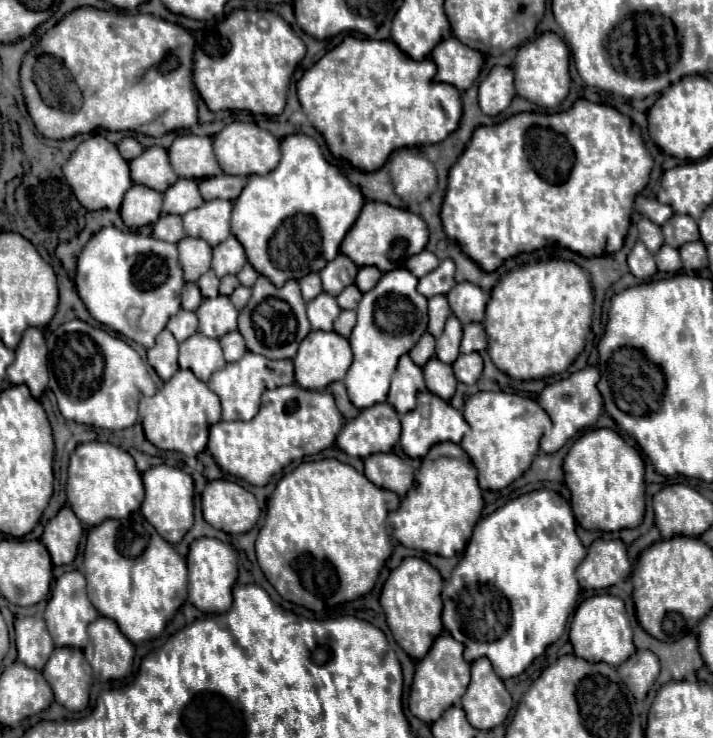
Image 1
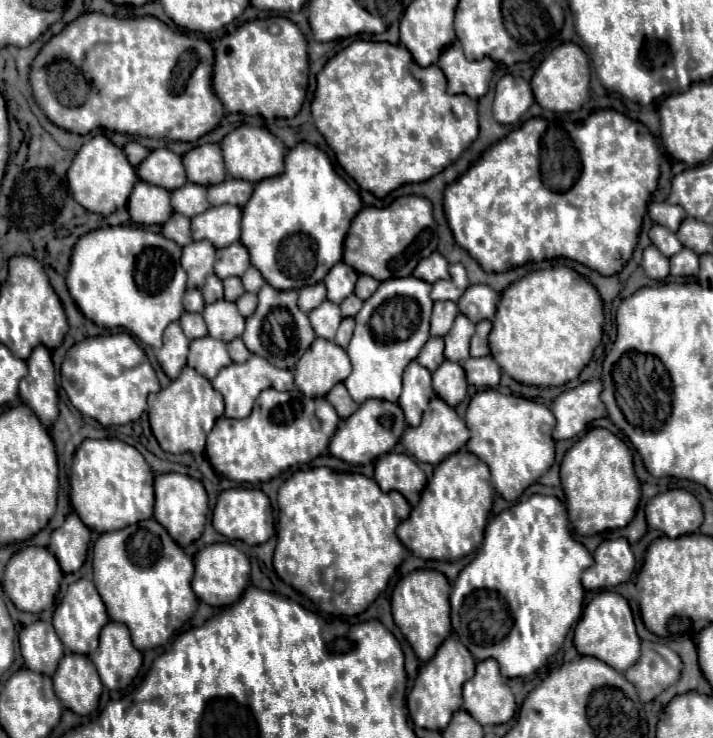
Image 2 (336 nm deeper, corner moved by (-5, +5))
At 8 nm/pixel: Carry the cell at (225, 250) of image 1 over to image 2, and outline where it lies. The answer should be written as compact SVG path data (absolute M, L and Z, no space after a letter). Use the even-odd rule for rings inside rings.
M232 243L224 249L216 251L216 265L214 265L214 273L220 279L226 277L242 277L244 269L248 269L250 265L250 257L248 257L248 249L242 243Z

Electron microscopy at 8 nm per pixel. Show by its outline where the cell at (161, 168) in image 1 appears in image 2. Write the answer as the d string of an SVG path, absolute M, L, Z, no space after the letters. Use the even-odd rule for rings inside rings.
M166 147L150 151L150 155L136 167L136 173L142 181L160 185L168 191L178 189L180 185L186 183L182 159Z

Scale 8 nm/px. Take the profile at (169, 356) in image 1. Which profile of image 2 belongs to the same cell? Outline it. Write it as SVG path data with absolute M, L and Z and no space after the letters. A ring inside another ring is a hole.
M178 323L168 325L168 329L164 331L164 345L158 351L156 359L162 367L162 371L170 377L176 379L180 369L186 365L186 355L188 355L188 345L190 341L184 337L182 329Z

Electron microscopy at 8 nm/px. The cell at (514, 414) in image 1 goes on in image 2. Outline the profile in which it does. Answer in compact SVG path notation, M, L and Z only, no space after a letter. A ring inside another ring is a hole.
M484 389L478 391L470 401L466 425L472 435L466 443L468 451L488 465L492 473L490 483L506 501L516 501L524 489L536 483L554 463L552 429L556 419L542 403L524 397L502 395L494 389Z

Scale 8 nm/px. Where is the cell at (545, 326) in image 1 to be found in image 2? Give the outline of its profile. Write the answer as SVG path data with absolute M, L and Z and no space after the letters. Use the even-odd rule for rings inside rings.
M558 265L512 283L498 303L490 331L490 353L514 381L558 387L580 375L602 339L604 309L596 287L574 269Z

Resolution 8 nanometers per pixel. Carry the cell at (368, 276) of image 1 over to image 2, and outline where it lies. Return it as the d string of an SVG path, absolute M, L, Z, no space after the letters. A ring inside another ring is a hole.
M360 275L358 283L356 283L356 291L354 291L354 293L356 293L360 299L368 299L368 297L376 291L376 287L378 287L378 281L376 281L374 277Z

